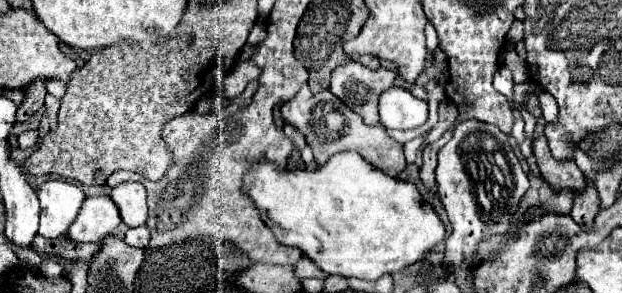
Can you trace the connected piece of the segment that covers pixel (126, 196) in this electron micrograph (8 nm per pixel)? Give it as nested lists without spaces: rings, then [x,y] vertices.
[[[139,182],[119,184],[111,190],[111,198],[117,204],[123,222],[129,228],[137,228],[147,220],[147,192]]]

